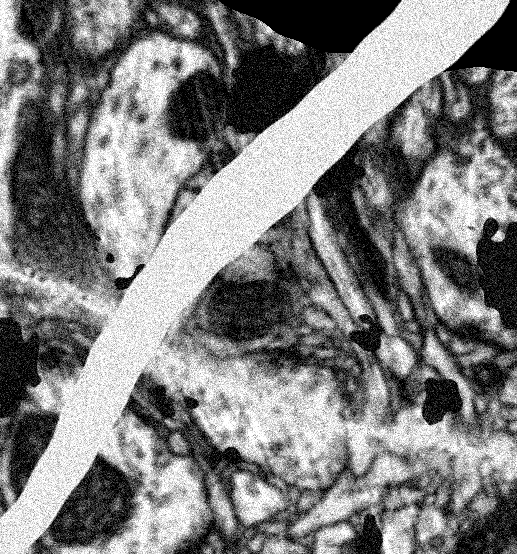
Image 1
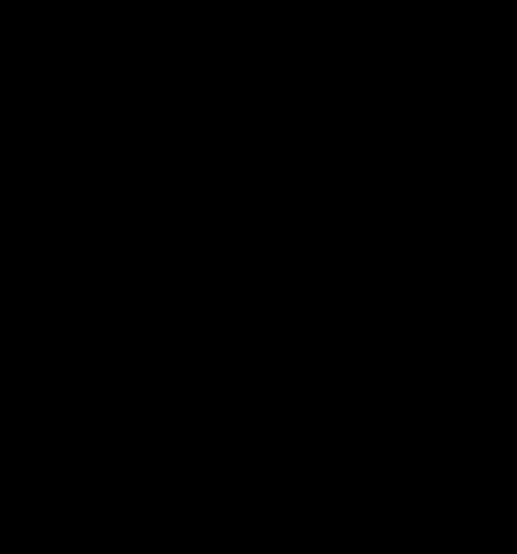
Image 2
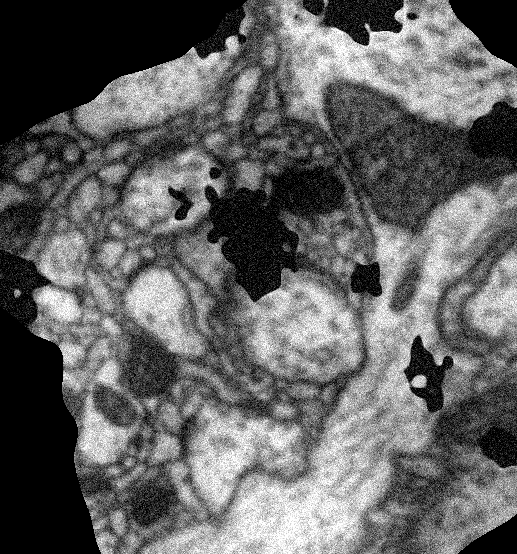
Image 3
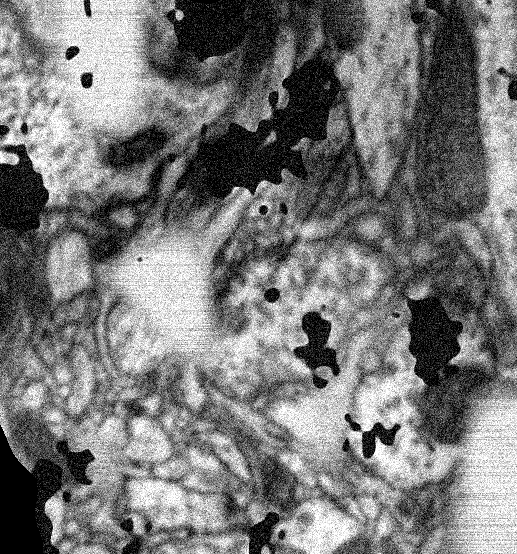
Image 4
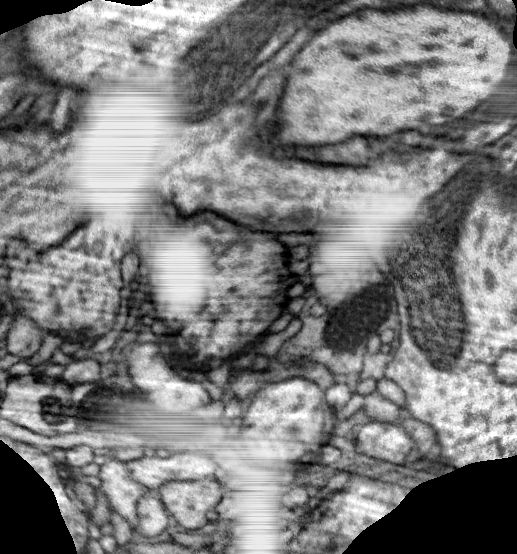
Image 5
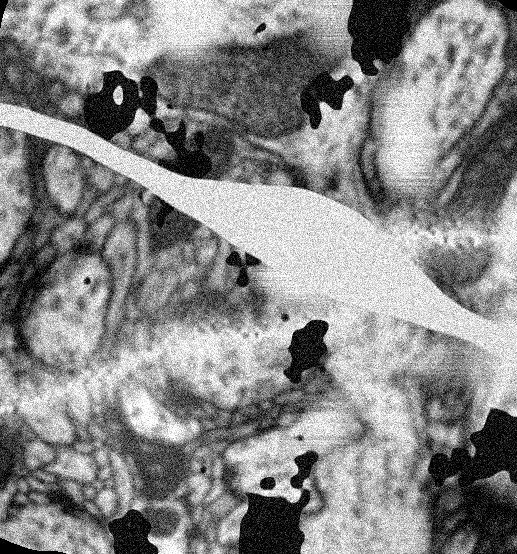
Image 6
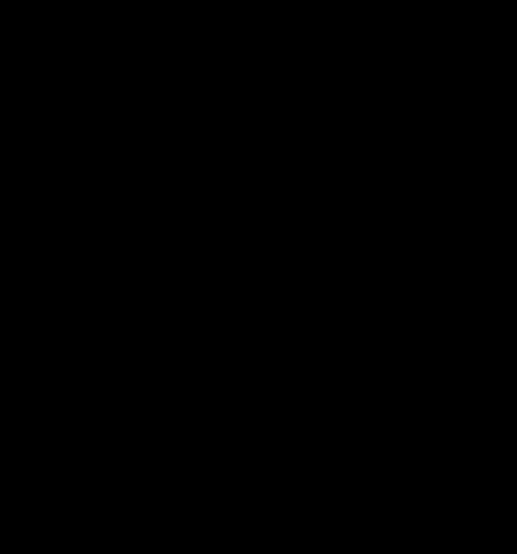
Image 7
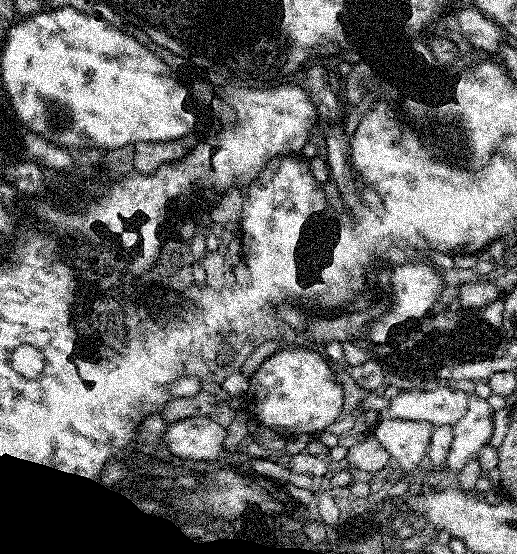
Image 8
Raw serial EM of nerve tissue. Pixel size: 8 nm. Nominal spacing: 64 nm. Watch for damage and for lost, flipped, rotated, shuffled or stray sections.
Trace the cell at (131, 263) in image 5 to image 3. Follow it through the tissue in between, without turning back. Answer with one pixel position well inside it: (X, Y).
(281, 410)

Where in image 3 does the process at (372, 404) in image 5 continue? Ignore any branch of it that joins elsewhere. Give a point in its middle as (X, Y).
(264, 123)

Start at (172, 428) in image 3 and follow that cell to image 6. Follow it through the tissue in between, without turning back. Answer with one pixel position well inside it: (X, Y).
(200, 485)

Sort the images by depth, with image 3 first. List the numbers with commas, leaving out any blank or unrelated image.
3, 6, 5, 8, 4, 1

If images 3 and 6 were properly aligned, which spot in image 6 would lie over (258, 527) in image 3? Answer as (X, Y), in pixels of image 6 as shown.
(351, 484)

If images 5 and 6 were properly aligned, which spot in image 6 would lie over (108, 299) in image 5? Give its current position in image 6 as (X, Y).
(258, 445)

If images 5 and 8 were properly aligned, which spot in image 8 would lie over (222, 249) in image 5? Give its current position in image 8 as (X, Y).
(274, 204)

